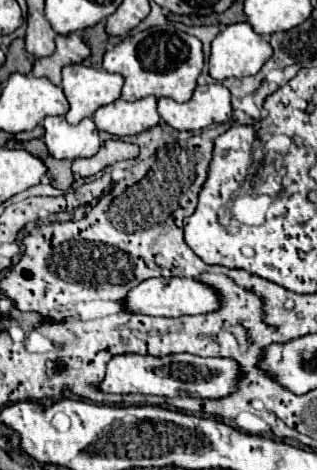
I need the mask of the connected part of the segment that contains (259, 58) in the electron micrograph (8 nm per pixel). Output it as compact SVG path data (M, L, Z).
M248 22L242 24L230 24L226 30L222 30L214 42L212 42L212 56L210 56L210 76L218 82L226 78L242 78L242 76L252 76L258 74L264 62L272 56L270 44L252 30Z

